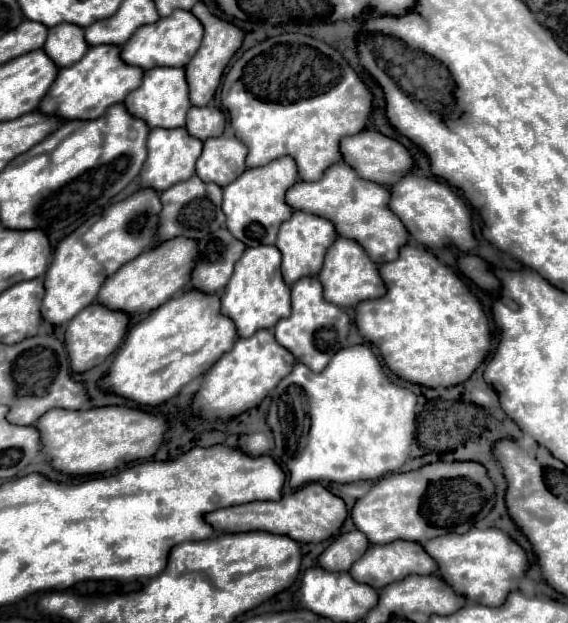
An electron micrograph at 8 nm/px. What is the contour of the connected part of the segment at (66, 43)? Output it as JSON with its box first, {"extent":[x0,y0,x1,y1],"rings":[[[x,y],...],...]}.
{"extent":[43,27,87,67],"rings":[[[51,27],[47,41],[43,45],[45,55],[59,67],[71,67],[77,63],[85,51],[87,43],[83,43],[83,31],[79,27]]]}

